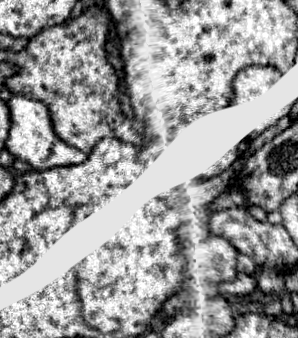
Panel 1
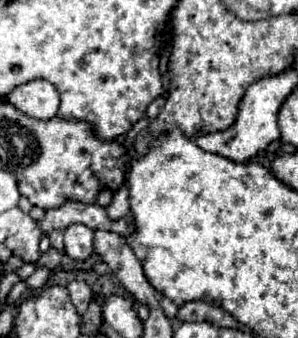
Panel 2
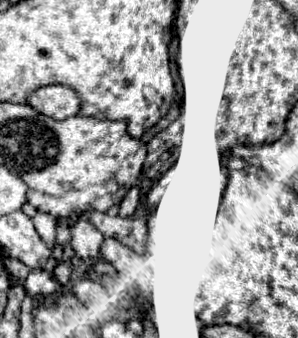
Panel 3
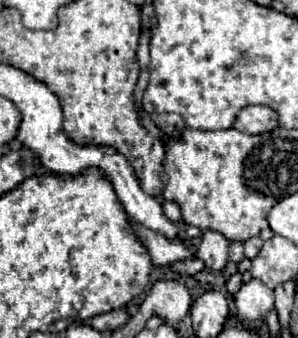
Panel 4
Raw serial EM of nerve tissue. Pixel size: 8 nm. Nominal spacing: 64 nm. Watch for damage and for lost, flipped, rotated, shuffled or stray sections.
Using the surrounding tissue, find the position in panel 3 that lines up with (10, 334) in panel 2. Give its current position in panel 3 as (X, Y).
(22, 337)

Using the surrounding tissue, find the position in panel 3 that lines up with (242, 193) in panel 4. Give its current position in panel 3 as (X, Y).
(63, 175)

